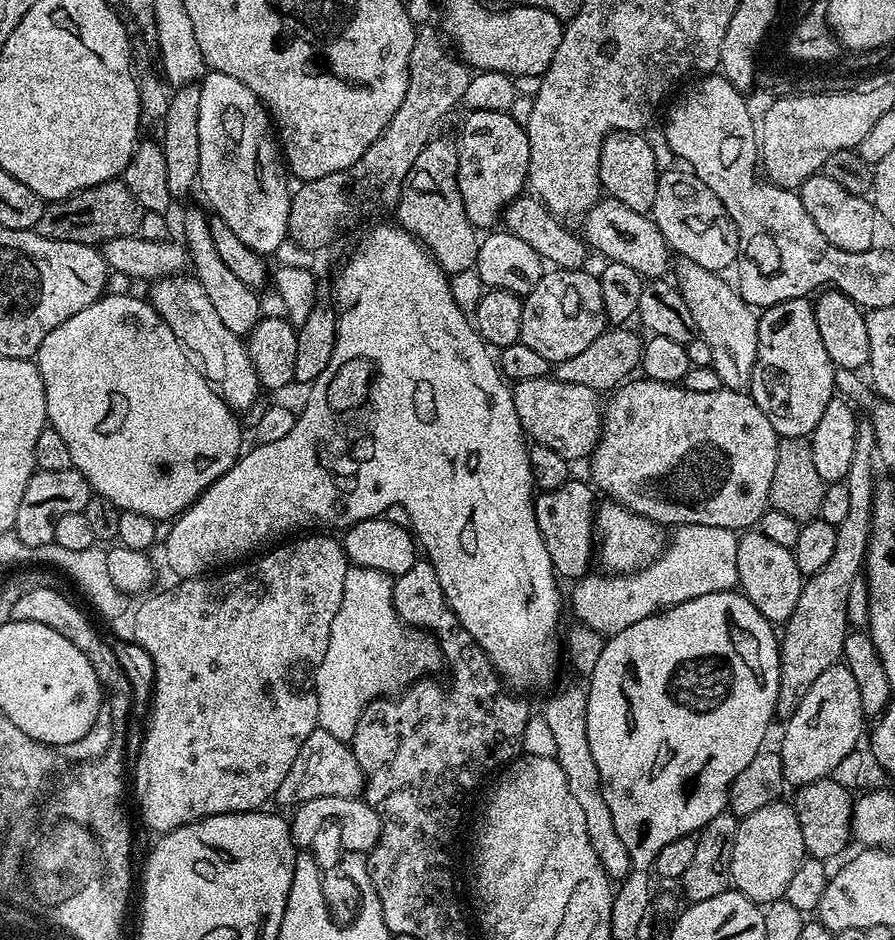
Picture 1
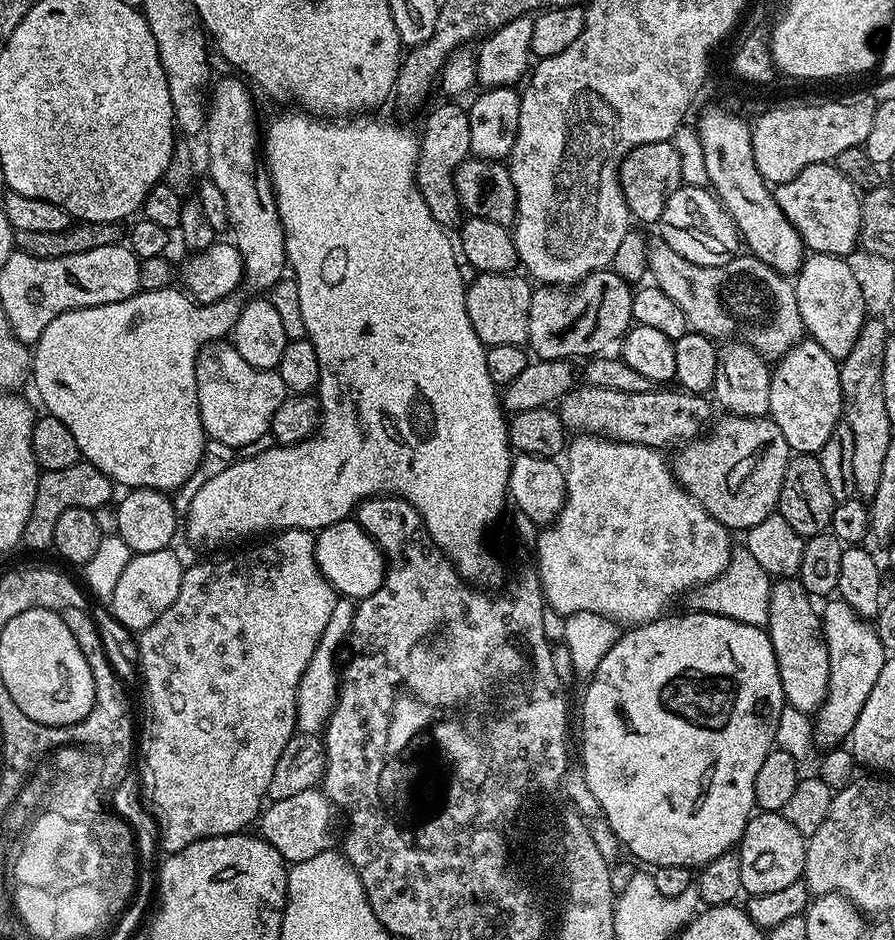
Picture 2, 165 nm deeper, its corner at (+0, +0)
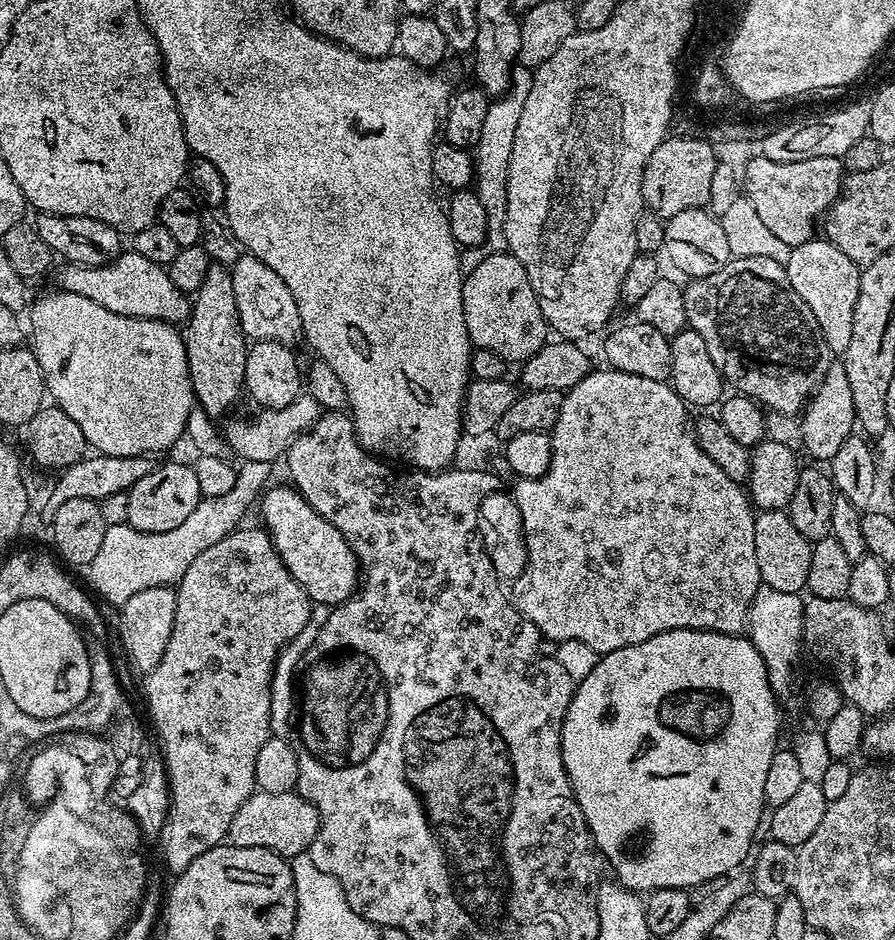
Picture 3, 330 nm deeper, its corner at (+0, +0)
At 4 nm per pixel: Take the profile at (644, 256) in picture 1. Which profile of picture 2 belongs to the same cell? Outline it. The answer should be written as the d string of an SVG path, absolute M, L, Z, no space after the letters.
M663 242L654 243L648 250L648 271L651 279L668 295L674 302L678 302L678 307L682 309L682 314L686 314L688 319L688 326L691 331L700 332L704 336L710 336L717 342L727 342L733 338L744 341L758 353L763 360L775 362L784 357L787 352L792 351L793 347L805 339L806 333L804 330L804 323L802 322L802 314L798 314L798 298L796 297L796 285L787 276L780 275L779 272L774 271L766 262L762 262L756 256L751 254L737 255L735 260L726 262L722 266L698 266L694 262L690 262L686 258L682 258L682 254L678 254L670 245Z

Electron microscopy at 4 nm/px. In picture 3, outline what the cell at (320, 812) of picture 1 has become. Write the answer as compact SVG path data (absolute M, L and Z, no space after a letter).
M257 790L250 799L242 802L242 806L238 806L238 814L234 814L234 822L230 822L226 840L236 848L265 848L279 856L291 858L307 853L319 829L318 810L303 796L295 791L266 794Z

